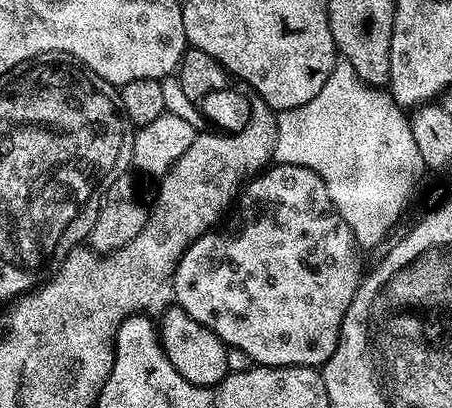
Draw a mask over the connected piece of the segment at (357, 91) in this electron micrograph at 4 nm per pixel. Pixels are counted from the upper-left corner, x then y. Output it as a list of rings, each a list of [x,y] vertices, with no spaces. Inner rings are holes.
[[[338,59],[327,82],[323,82],[323,90],[319,90],[311,102],[277,116],[277,145],[273,151],[276,163],[303,166],[319,174],[361,250],[375,247],[392,230],[393,223],[404,214],[421,175],[427,172],[419,146],[415,146],[415,134],[411,134],[406,109],[392,98],[376,100],[373,94],[375,88],[361,81],[348,61]]]

